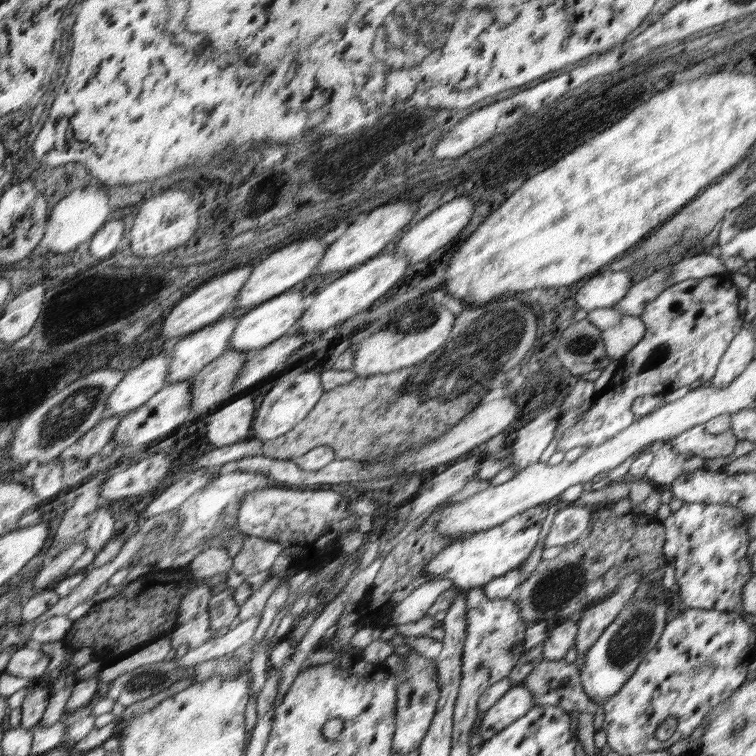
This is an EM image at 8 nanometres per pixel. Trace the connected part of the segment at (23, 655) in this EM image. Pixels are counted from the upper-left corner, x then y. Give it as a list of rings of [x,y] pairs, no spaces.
[[[16,648],[6,669],[15,677],[36,679],[47,672],[50,658],[42,651],[32,648]]]

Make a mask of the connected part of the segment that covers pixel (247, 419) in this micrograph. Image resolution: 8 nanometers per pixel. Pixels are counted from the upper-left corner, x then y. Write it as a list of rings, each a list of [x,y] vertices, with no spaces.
[[[243,393],[232,397],[212,410],[207,423],[207,440],[215,448],[246,441],[254,420],[254,401]]]

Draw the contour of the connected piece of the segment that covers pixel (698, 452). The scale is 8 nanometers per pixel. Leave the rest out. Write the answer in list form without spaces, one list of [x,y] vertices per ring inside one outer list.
[[[698,423],[676,436],[646,445],[640,451],[637,451],[637,454],[649,450],[656,455],[667,442],[671,442],[671,447],[678,455],[684,455],[688,458],[688,454],[693,454],[706,460],[729,457],[734,452],[738,439],[734,436],[732,430],[722,434],[708,434],[705,431],[705,426]]]

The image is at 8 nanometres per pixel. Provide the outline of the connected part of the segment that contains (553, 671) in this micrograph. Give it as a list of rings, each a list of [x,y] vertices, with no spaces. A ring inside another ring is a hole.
[[[564,659],[546,661],[534,667],[521,683],[535,700],[535,706],[564,706],[567,712],[596,713],[598,703],[583,692],[578,668]]]

